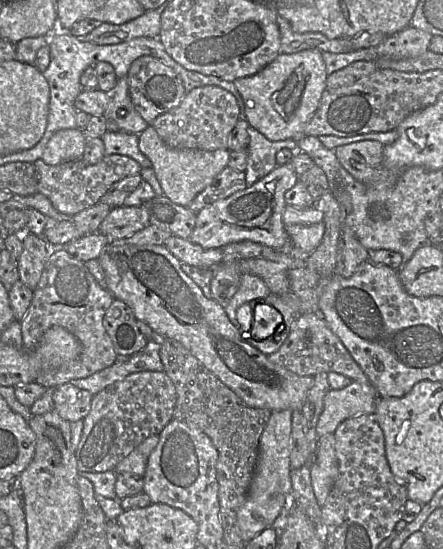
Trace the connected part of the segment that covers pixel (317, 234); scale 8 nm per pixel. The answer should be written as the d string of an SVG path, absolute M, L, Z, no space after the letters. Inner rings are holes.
M324 221L316 224L293 224L285 225L285 230L291 241L291 249L279 250L288 251L289 255L294 258L307 258L320 245L324 233Z

